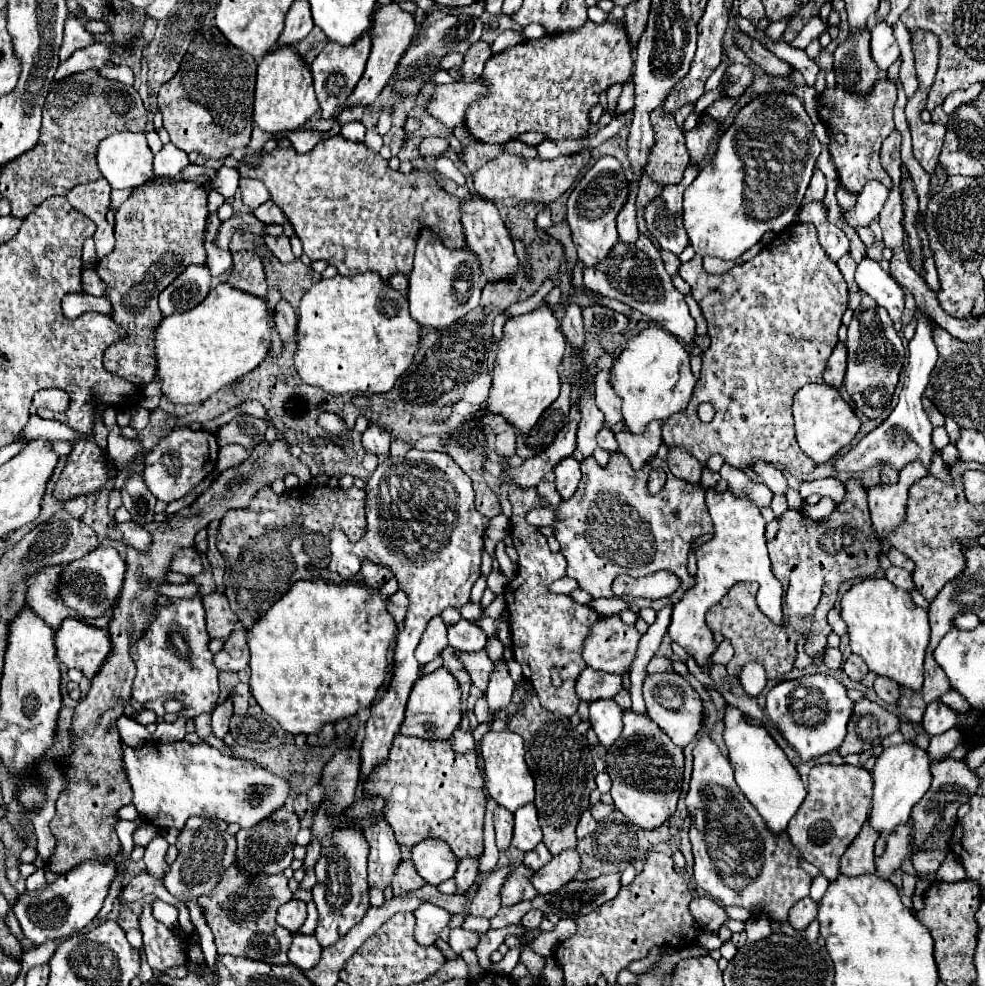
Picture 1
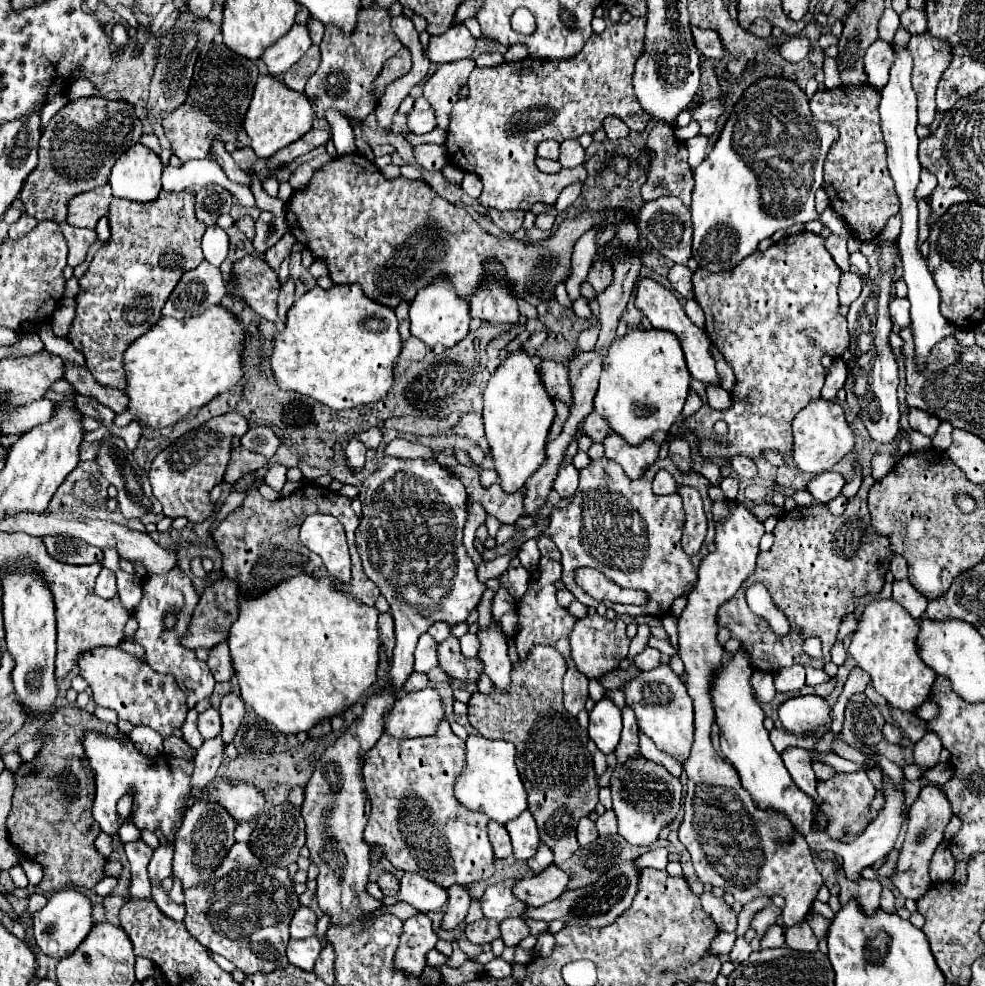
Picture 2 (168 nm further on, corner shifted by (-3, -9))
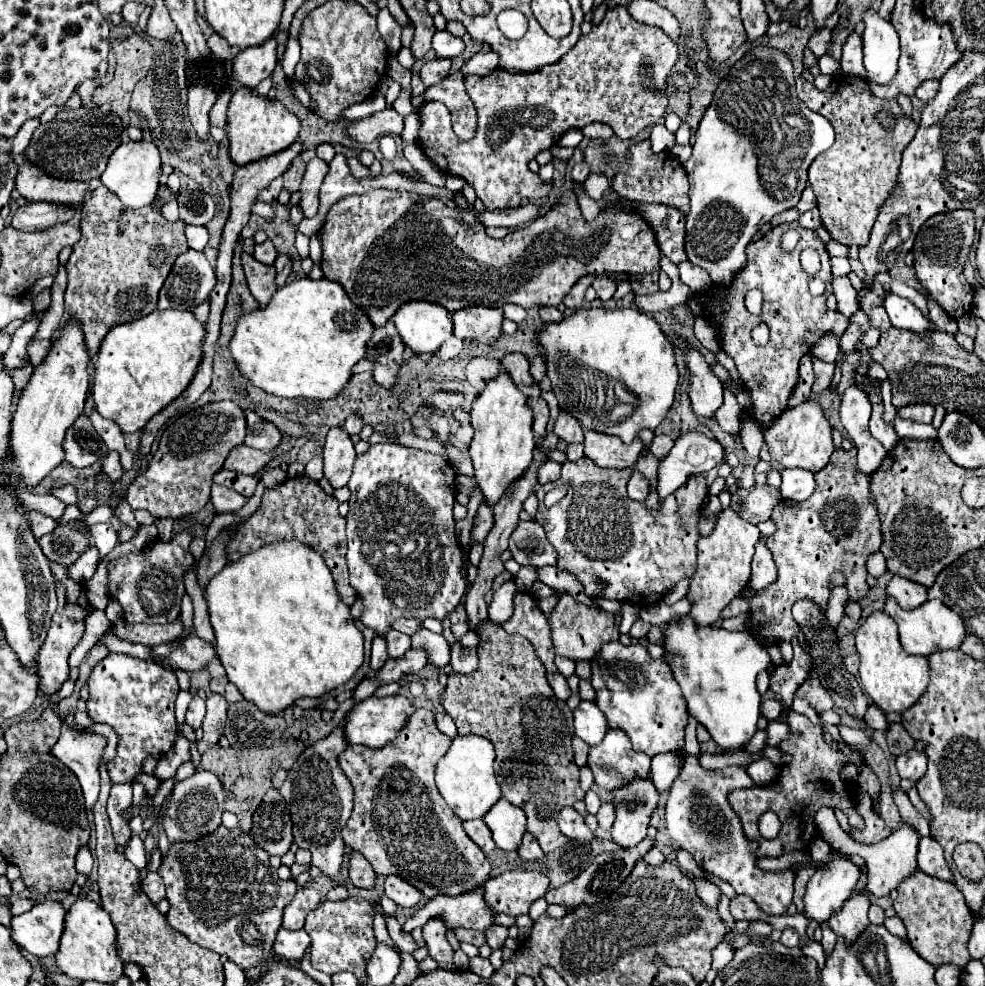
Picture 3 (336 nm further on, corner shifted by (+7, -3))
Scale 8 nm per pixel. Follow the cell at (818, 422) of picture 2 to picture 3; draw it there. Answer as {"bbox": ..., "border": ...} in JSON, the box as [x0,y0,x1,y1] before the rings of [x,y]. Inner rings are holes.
{"bbox":[764,400,834,474],"border":[[[810,400],[810,402],[802,402],[792,410],[786,410],[784,416],[780,416],[776,424],[772,424],[772,428],[764,430],[764,440],[770,450],[770,456],[776,462],[780,462],[784,468],[804,468],[816,474],[828,464],[834,452],[830,430],[832,426],[828,424],[822,408]]]}

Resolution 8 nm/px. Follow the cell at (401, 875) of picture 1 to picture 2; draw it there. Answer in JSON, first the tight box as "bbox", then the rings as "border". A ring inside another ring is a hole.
{"bbox":[378,872,398,898],"border":[[[384,872],[380,878],[378,878],[378,886],[382,888],[382,892],[384,892],[384,896],[390,896],[390,898],[394,898],[394,894],[398,894],[398,878],[394,876],[394,874],[390,874],[390,872]]]}

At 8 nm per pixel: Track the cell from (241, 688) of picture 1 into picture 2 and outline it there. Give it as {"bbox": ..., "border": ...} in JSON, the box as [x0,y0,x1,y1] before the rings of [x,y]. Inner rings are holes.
{"bbox":[220,692,246,744],"border":[[[234,692],[226,694],[222,698],[222,704],[220,704],[220,716],[222,716],[222,738],[224,738],[224,744],[230,744],[232,738],[236,736],[236,730],[240,726],[240,722],[244,720],[246,716],[246,706],[242,702],[242,698]]]}

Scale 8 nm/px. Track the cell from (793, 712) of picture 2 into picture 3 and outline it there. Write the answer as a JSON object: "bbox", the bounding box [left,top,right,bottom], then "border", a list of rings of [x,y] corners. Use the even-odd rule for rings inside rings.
{"bbox":[760,698,780,720],"border":[[[772,698],[762,700],[760,714],[762,714],[766,720],[776,720],[776,718],[780,716],[780,702],[778,702],[778,700],[772,700]]]}

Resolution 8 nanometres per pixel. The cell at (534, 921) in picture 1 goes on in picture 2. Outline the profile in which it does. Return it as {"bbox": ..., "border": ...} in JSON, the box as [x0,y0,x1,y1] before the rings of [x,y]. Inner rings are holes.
{"bbox":[500,918,530,946],"border":[[[508,918],[504,924],[500,924],[500,928],[506,946],[516,946],[522,938],[530,936],[530,928],[522,918]]]}

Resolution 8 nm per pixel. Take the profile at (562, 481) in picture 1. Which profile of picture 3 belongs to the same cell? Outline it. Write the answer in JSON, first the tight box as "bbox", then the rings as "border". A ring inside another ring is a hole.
{"bbox":[538,460,560,484],"border":[[[546,460],[546,464],[538,468],[538,484],[556,482],[558,478],[560,478],[560,464],[554,460]]]}

